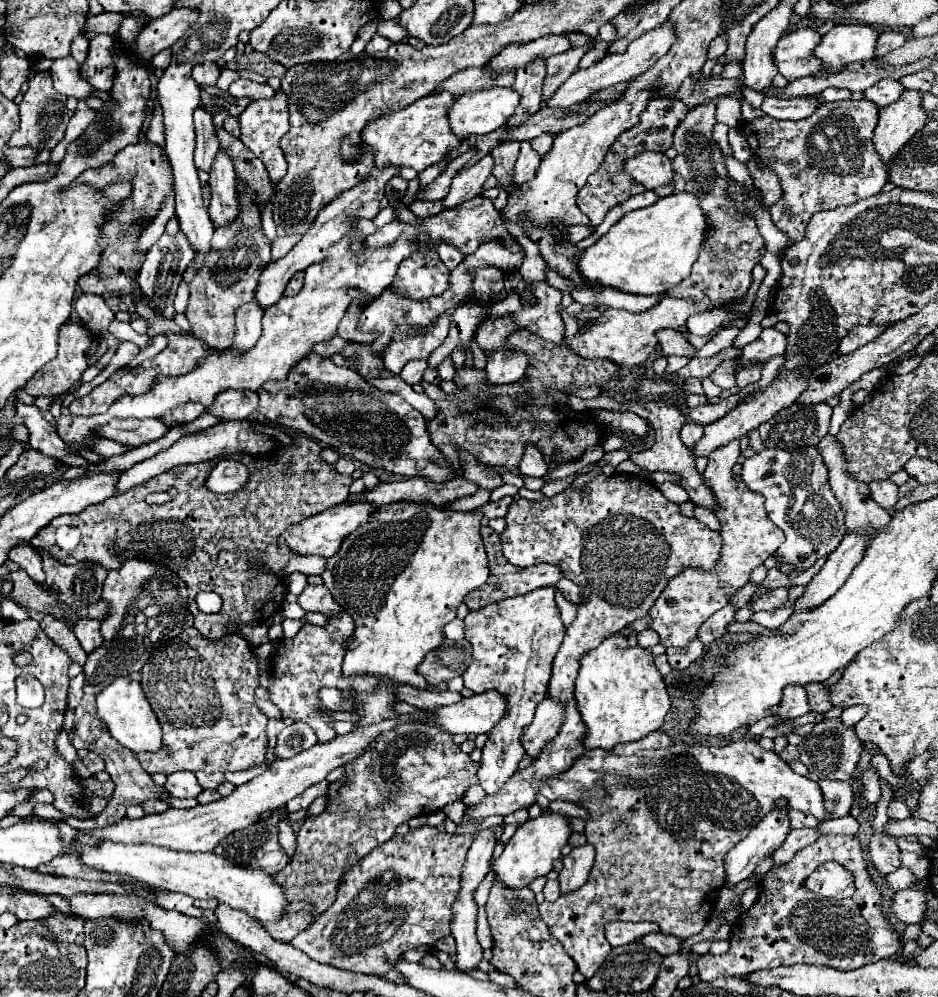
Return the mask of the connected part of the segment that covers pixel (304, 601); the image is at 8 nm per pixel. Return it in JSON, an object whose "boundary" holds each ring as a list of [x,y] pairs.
{"boundary":[[[306,585],[306,589],[298,595],[298,605],[306,611],[316,611],[326,617],[336,615],[342,609],[324,585]]]}

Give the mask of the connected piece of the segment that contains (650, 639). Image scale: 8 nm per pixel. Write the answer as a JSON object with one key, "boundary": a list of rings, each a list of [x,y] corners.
{"boundary":[[[644,629],[642,633],[638,633],[638,645],[642,647],[652,647],[652,645],[658,645],[660,643],[660,637],[656,631],[652,629]]]}

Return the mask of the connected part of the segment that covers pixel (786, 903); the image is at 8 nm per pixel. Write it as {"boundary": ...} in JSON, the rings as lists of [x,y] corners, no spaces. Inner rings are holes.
{"boundary":[[[822,835],[816,843],[800,849],[792,861],[774,865],[760,881],[760,897],[758,901],[744,911],[734,923],[732,923],[732,937],[730,937],[730,949],[726,955],[710,955],[706,953],[698,959],[698,975],[702,981],[714,981],[718,977],[734,977],[734,975],[748,975],[762,969],[774,969],[780,965],[796,965],[796,963],[808,963],[808,965],[828,965],[834,969],[858,969],[868,963],[876,963],[882,959],[892,957],[900,949],[900,937],[890,927],[888,919],[882,915],[882,895],[874,887],[872,879],[868,877],[868,869],[862,859],[862,847],[856,837],[850,835]],[[826,861],[838,861],[842,867],[846,867],[854,875],[856,891],[850,899],[826,899],[820,895],[814,895],[804,887],[804,881],[808,875]]]}

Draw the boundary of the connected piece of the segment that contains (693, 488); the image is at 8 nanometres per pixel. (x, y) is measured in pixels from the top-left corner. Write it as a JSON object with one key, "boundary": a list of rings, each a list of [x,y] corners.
{"boundary":[[[638,401],[638,403],[626,403],[624,409],[636,413],[636,415],[640,415],[640,417],[644,417],[644,419],[652,425],[652,429],[654,429],[654,447],[644,449],[644,451],[640,451],[640,453],[634,453],[634,455],[630,457],[630,461],[636,463],[640,469],[646,469],[646,471],[678,473],[678,475],[682,477],[680,485],[688,491],[690,501],[692,501],[692,503],[698,503],[698,505],[704,505],[704,507],[708,507],[708,509],[714,509],[714,507],[716,507],[714,495],[712,495],[710,489],[704,485],[702,475],[694,469],[696,457],[690,455],[690,449],[680,441],[680,427],[686,423],[686,415],[678,409],[678,405],[672,403],[672,401]]]}

